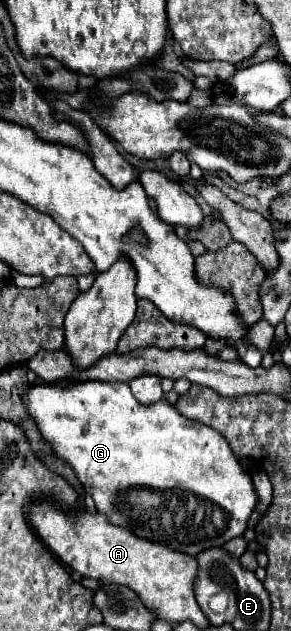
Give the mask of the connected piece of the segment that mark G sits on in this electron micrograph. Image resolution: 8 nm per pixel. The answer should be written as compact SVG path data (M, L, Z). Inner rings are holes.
M78 381L78 383L70 383L70 385L30 385L28 389L24 389L22 393L22 403L26 407L26 411L30 413L30 417L36 421L36 427L42 435L42 439L50 445L52 449L52 455L60 461L64 461L68 467L72 467L72 471L76 473L78 481L82 483L82 487L86 489L88 495L92 495L94 503L96 503L96 509L98 513L106 515L106 519L112 523L112 525L118 525L118 527L128 527L134 535L138 535L140 539L146 539L146 541L154 541L154 543L160 543L160 545L168 545L170 549L174 551L182 551L182 553L190 553L190 555L198 555L200 551L204 549L210 549L210 547L220 547L222 543L234 539L234 537L240 537L244 531L246 531L246 521L250 517L250 513L254 511L254 505L256 505L256 493L254 493L254 487L252 487L252 479L248 473L244 473L244 469L240 467L238 459L232 455L230 451L230 445L226 443L226 439L206 427L204 423L198 423L198 421L190 421L186 417L182 417L170 403L166 403L164 399L154 403L154 405L142 405L134 399L128 383L98 383L98 381ZM136 491L148 491L150 495L150 507L136 507L134 505L134 499L132 495Z

